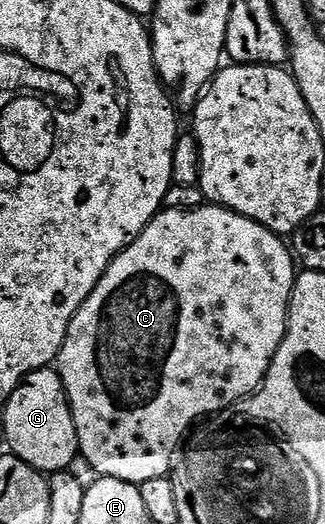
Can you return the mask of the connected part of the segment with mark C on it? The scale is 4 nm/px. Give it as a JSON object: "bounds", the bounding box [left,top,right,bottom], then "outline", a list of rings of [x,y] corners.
{"bounds":[55,205,295,485],"outline":[[[206,205],[194,211],[158,211],[141,236],[113,258],[99,285],[95,285],[87,301],[83,301],[67,329],[67,337],[55,360],[55,369],[61,375],[75,421],[80,458],[85,458],[97,470],[96,474],[106,479],[140,485],[155,477],[168,476],[174,456],[173,444],[178,442],[177,435],[181,434],[186,424],[193,427],[206,417],[215,416],[248,395],[254,395],[261,388],[261,382],[265,380],[265,374],[269,372],[271,361],[289,328],[289,302],[293,300],[295,282],[293,263],[295,267],[295,256],[282,236],[268,231],[254,219],[228,211],[225,207]]]}

